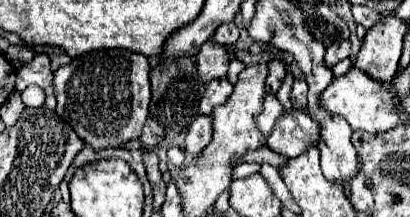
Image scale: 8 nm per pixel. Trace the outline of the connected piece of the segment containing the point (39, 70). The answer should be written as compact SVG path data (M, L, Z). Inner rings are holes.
M37 53L29 63L17 71L17 89L23 91L29 85L39 85L41 89L53 83L53 71L49 65L49 57L45 53Z

